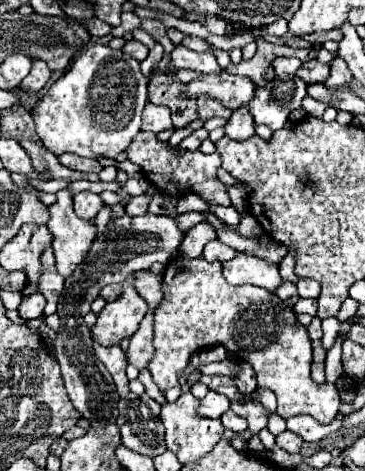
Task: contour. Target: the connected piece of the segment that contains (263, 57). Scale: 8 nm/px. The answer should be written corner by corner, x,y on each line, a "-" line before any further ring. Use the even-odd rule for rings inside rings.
257,37
255,43
257,43
257,54
251,60
241,60
239,64
229,64
227,72
239,74
239,76
247,76
247,78
253,80
255,86
265,86
267,82
270,82
276,76
270,65
272,56
268,55
268,51
295,50
286,45
267,42
262,37

